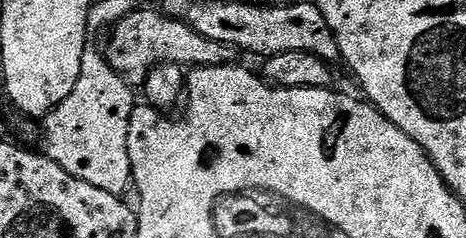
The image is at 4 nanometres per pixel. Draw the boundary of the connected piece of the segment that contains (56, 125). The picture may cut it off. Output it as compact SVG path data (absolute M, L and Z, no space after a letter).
M94 45L84 49L84 57L80 61L80 77L76 77L76 85L72 85L72 93L56 105L41 120L41 150L60 169L72 173L72 177L80 177L80 181L88 181L88 185L96 185L96 189L104 189L113 195L125 196L132 187L132 161L128 161L128 121L132 121L132 113L136 106L135 88L130 87L112 69L105 54Z

